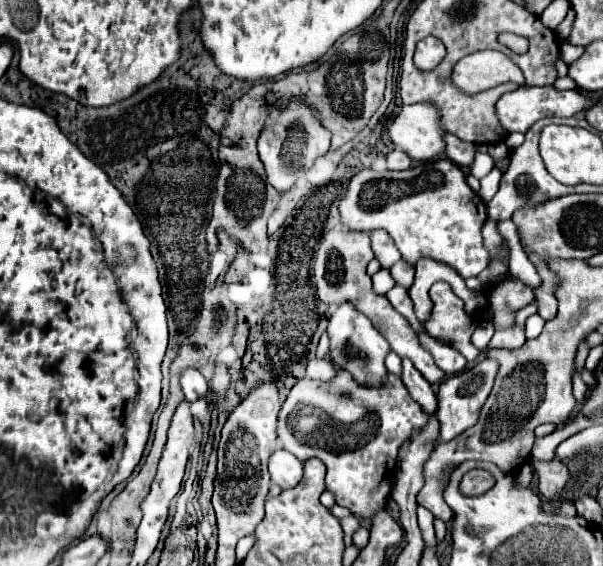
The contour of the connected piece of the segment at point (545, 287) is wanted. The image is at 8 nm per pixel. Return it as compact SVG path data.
M524 247L528 259L534 263L540 279L542 279L542 285L538 289L534 289L534 297L536 297L536 303L538 303L538 315L544 317L546 321L554 319L556 313L558 313L558 301L554 297L554 285L558 285L558 277L554 277L554 273L550 273L550 267L538 257L538 255L530 255L530 251Z

